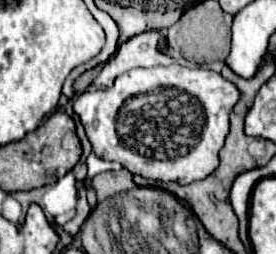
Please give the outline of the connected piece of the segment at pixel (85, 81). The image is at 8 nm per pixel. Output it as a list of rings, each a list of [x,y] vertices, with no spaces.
[[[101,65],[96,66],[95,68],[84,72],[79,76],[74,83],[74,90],[77,95],[83,93],[86,88],[93,82],[101,71]]]

